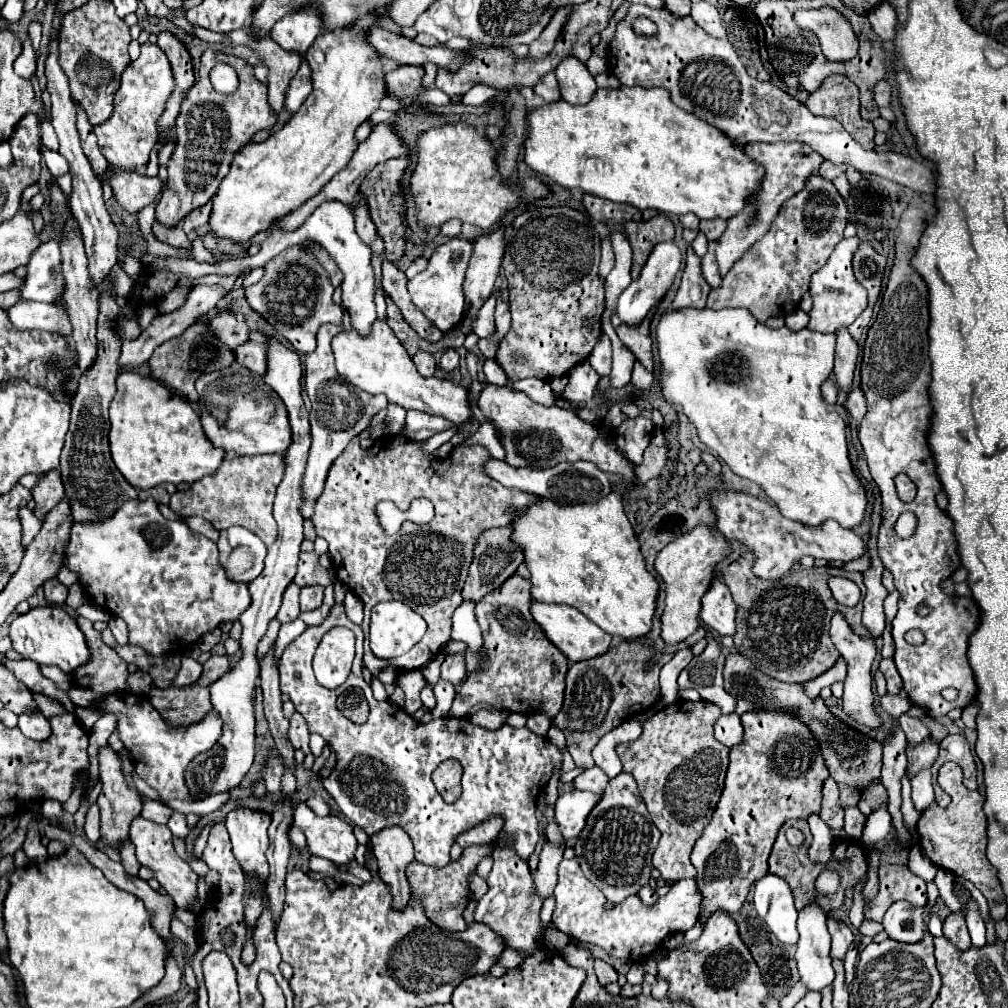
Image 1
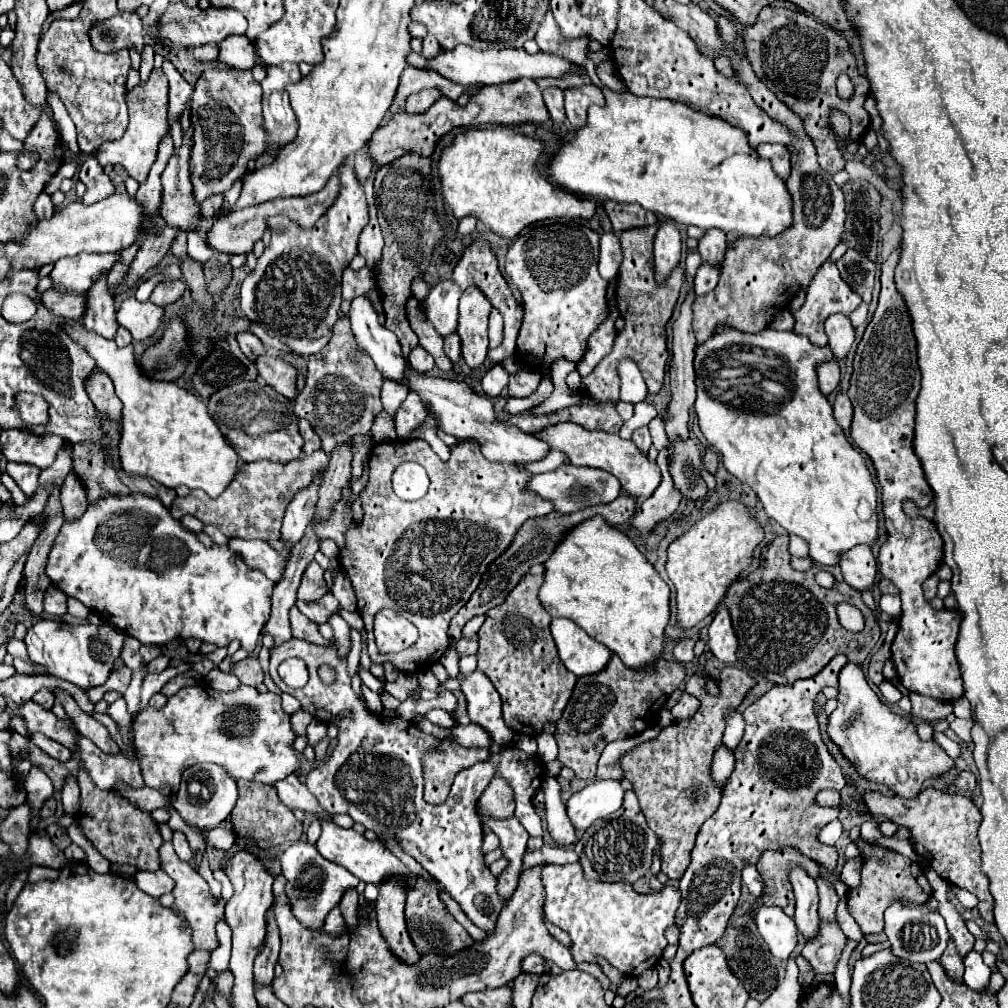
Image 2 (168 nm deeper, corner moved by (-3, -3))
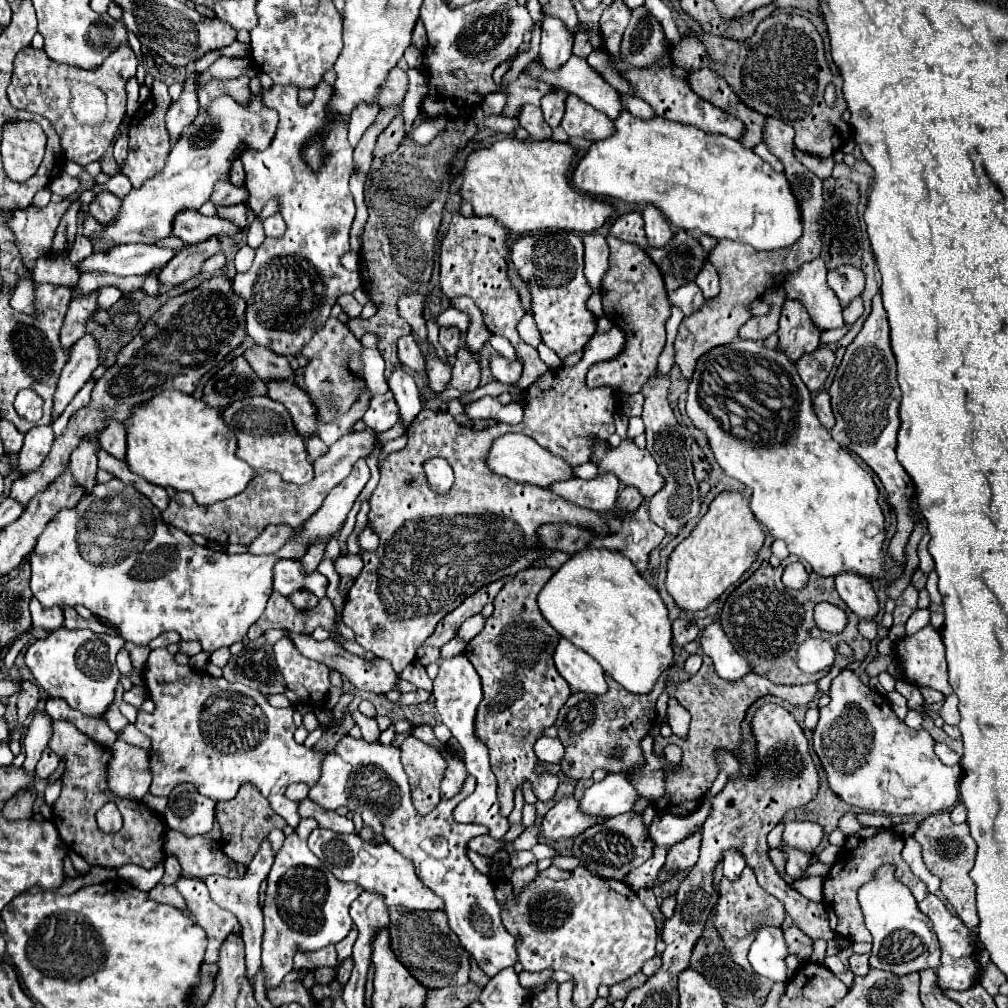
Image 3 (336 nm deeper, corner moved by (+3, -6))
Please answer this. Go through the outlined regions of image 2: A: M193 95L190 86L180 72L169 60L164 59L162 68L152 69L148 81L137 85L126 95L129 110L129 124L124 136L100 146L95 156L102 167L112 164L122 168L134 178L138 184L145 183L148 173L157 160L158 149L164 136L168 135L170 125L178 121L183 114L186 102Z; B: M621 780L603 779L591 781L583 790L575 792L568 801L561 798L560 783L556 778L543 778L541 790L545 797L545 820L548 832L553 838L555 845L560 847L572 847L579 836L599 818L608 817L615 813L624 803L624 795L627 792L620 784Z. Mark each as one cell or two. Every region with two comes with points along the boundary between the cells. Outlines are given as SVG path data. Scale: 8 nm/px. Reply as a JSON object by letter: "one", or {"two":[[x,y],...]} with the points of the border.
{"A":{"two":[[161,68],[168,80],[167,118],[169,125]]},"B":{"two":[[565,801],[567,815],[578,837]]}}

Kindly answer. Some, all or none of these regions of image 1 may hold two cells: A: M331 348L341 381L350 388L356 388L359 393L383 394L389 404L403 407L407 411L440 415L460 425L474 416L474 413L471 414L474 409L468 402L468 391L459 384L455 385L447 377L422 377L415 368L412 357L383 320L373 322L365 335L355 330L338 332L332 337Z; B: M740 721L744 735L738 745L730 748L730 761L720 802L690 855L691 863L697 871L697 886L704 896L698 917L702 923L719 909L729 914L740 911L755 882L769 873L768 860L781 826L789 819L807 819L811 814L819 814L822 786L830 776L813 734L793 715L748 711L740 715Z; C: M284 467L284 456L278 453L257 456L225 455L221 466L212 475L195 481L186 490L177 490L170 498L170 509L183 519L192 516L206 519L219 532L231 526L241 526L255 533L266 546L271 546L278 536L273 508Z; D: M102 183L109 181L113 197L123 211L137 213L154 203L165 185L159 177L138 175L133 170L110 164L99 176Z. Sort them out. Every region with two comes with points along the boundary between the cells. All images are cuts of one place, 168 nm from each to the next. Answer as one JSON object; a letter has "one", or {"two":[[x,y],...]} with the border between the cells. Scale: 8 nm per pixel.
{"A":"one","B":"one","C":"one","D":"one"}

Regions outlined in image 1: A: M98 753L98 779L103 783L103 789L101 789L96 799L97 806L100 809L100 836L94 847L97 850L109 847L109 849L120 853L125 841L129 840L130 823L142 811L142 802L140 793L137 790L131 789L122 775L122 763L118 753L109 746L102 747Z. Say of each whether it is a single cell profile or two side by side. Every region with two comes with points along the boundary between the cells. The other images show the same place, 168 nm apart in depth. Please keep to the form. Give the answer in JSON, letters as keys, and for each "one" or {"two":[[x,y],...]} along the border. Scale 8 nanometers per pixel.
{"A":"one"}

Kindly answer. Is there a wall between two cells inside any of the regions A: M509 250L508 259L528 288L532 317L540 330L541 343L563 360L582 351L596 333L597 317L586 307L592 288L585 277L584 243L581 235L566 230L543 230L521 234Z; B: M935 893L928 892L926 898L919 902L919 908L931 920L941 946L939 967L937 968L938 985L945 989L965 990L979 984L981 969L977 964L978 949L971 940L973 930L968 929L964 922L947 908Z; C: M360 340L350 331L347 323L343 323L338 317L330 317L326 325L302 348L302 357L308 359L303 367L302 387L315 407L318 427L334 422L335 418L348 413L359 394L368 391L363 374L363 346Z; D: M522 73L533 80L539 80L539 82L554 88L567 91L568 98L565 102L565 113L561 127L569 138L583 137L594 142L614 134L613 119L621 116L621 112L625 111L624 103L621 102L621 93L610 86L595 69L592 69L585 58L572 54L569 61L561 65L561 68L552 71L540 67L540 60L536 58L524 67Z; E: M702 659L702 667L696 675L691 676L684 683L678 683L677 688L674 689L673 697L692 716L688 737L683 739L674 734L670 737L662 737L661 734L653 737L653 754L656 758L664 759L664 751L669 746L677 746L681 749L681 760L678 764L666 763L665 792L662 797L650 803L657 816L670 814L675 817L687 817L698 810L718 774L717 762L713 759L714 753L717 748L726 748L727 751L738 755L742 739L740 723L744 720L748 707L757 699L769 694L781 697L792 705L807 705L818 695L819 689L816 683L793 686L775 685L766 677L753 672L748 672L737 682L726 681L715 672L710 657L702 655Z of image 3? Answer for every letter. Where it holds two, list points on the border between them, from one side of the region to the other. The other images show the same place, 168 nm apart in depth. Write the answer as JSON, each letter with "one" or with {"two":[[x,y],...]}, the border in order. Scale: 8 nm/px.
{"A":"one","B":"one","C":"one","D":{"two":[[568,94],[571,93],[579,96],[604,112],[612,120]]},"E":"one"}

